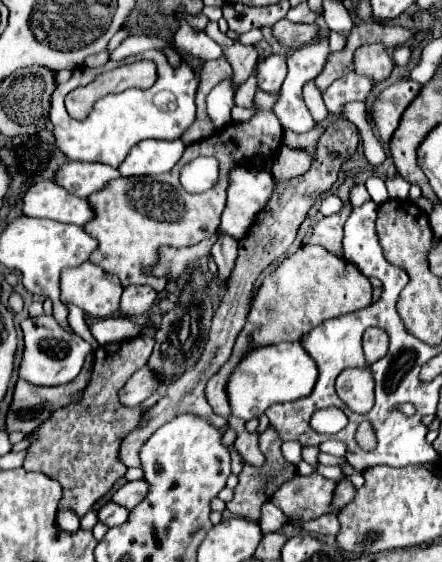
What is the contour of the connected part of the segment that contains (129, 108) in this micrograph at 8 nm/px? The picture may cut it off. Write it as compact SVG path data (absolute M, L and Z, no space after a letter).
M157 50L143 52L139 54L139 58L151 58L157 64L157 72L159 72L157 84L149 90L127 90L127 92L107 95L103 100L97 100L91 114L81 122L69 118L65 110L65 96L75 88L93 82L97 74L119 66L119 62L107 62L105 66L99 66L99 68L81 66L75 70L69 82L57 86L51 98L49 118L55 126L53 134L55 134L57 146L63 150L63 154L69 160L103 162L103 164L117 168L137 142L147 140L147 138L177 140L195 122L195 92L199 86L195 70L185 60L177 68L169 66L165 54Z

